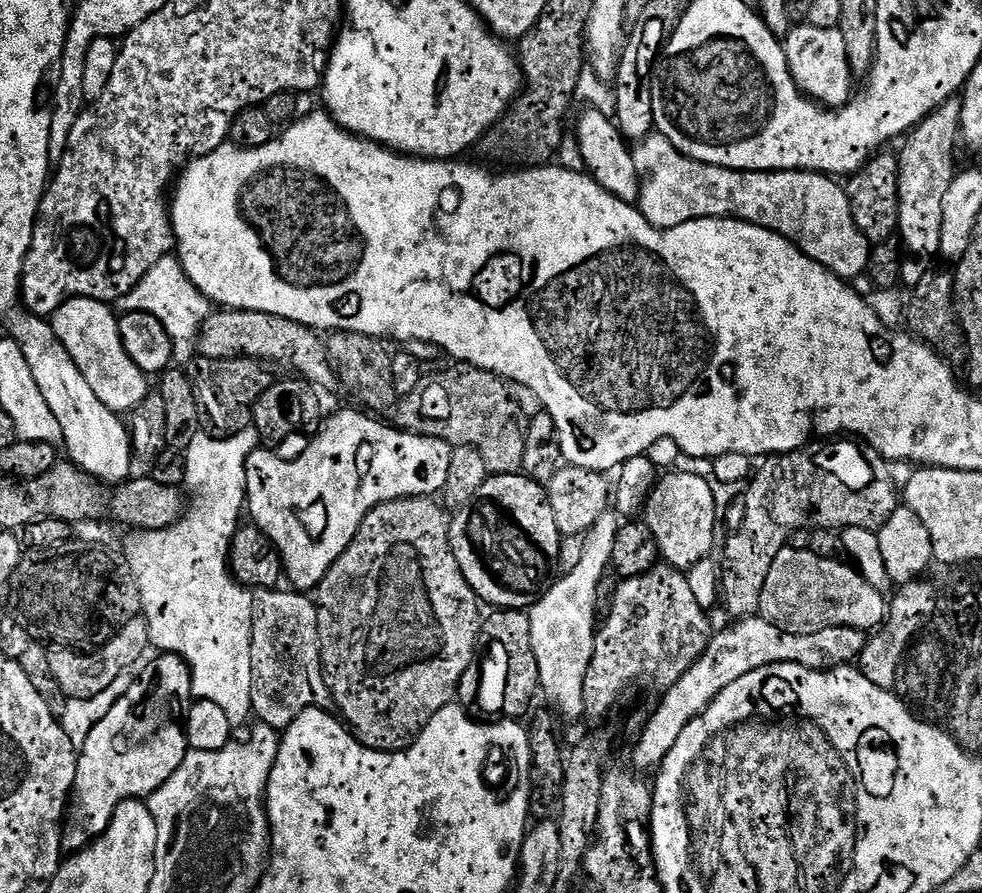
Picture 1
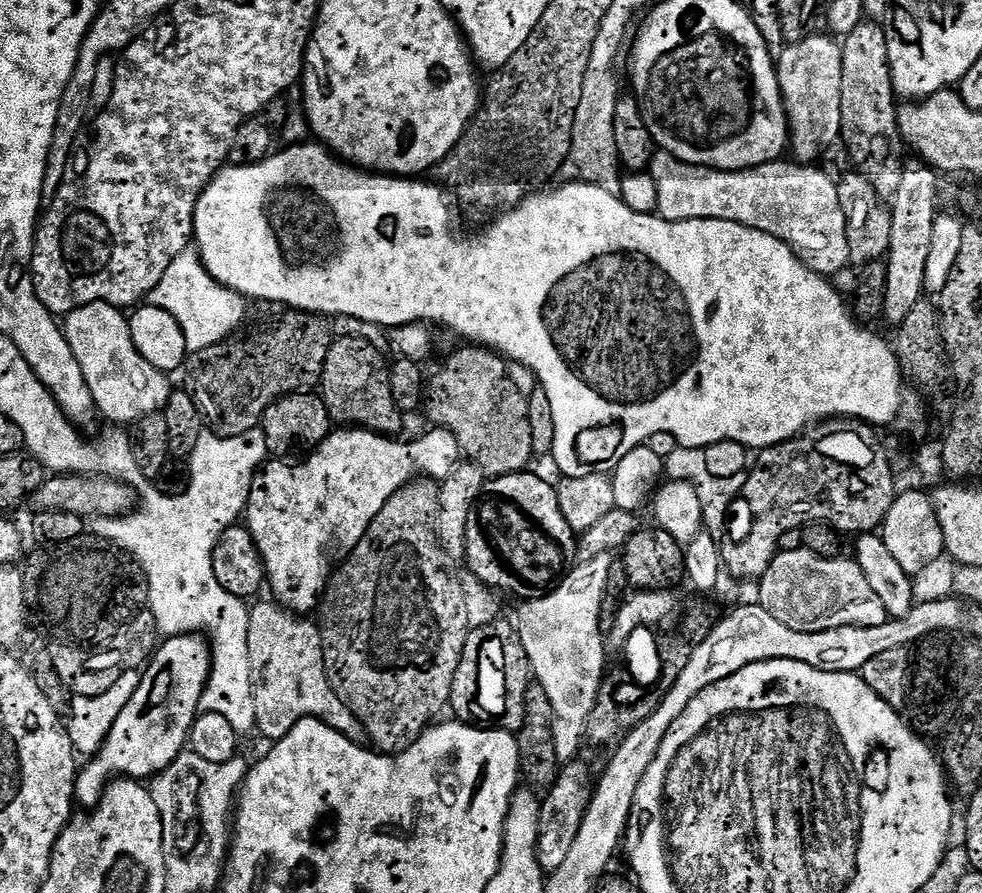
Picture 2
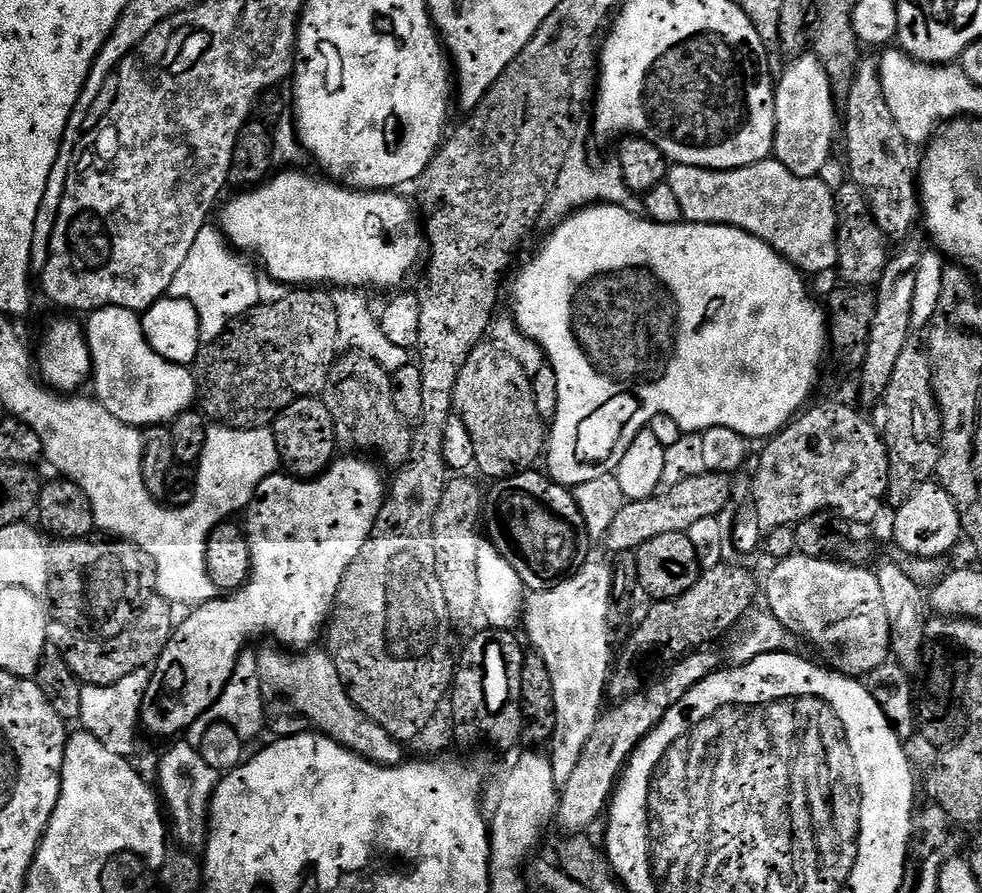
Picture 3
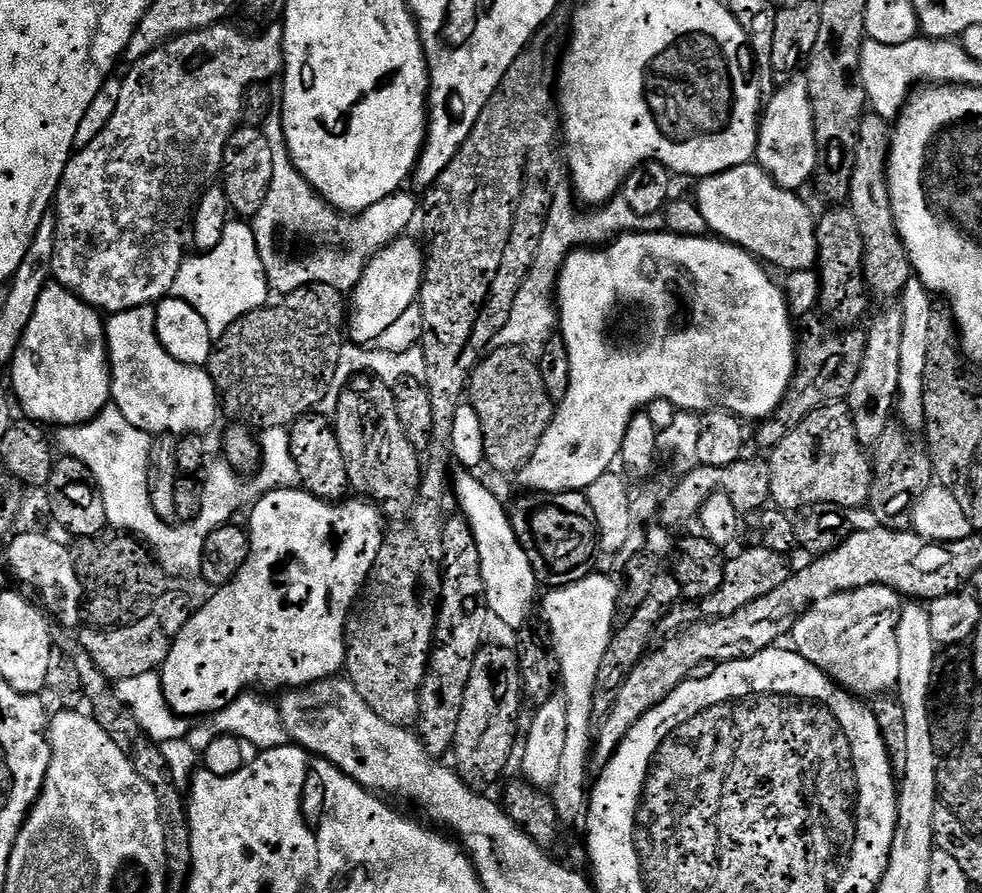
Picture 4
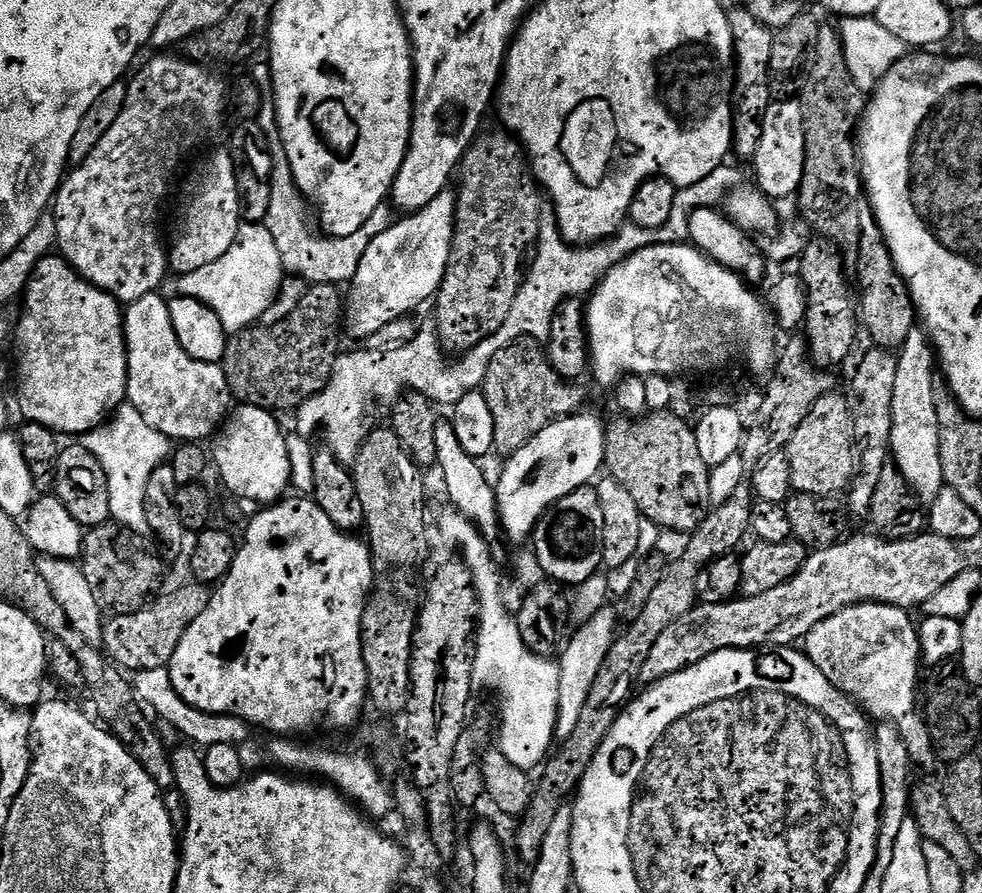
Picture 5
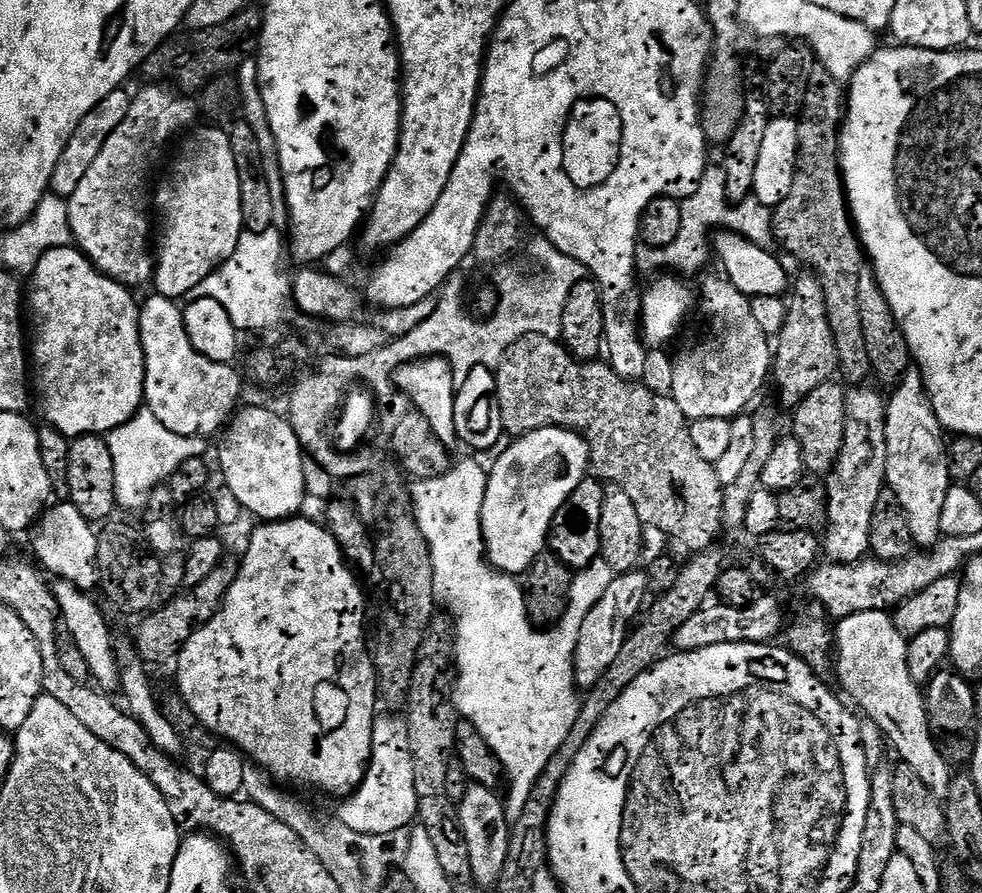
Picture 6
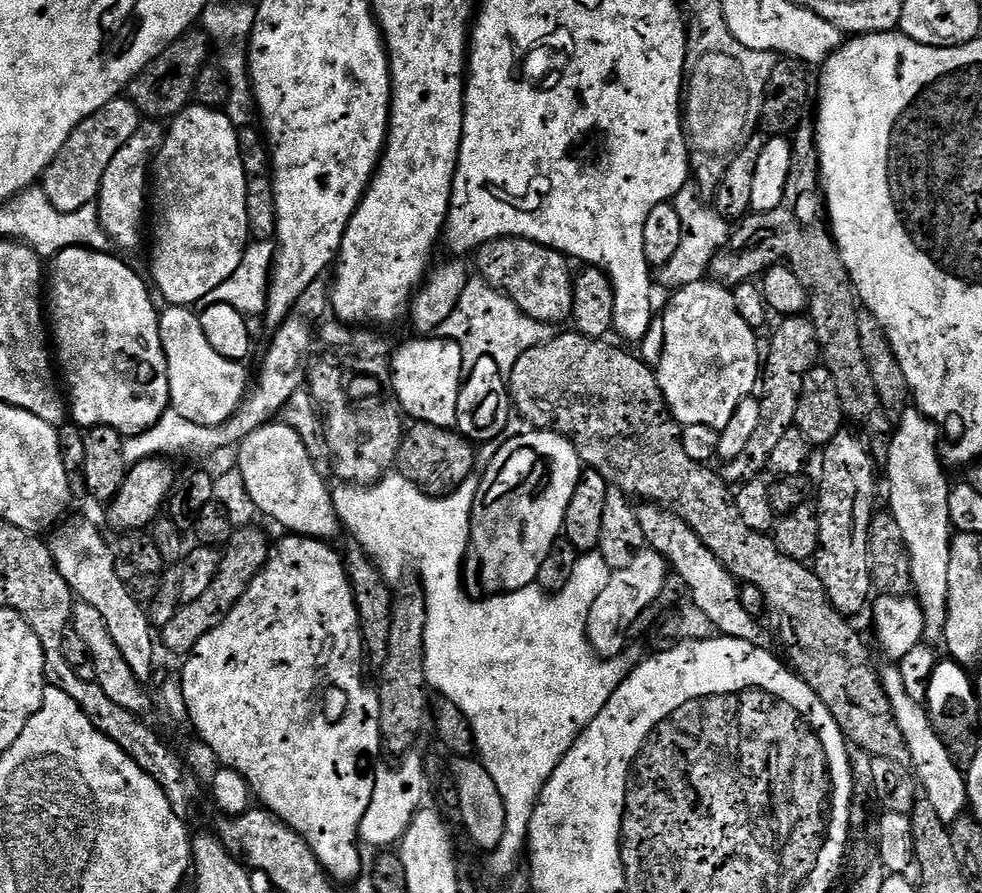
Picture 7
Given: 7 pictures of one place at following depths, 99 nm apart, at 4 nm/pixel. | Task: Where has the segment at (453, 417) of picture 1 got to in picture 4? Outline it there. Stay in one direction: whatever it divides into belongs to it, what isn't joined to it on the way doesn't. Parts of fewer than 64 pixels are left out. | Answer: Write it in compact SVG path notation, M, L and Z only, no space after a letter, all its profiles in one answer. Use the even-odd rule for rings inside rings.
M493 347L472 369L470 383L466 389L472 409L478 414L478 422L482 422L482 442L487 467L492 467L496 472L512 472L512 474L519 473L532 457L554 415L554 401L546 394L539 363L527 351L519 352L514 347Z

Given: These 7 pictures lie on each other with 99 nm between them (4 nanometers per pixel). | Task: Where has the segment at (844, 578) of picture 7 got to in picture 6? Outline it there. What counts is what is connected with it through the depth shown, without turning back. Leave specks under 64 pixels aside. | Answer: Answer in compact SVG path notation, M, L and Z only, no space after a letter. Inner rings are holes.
M852 386L846 392L846 434L836 465L826 476L828 522L822 536L822 548L829 561L858 564L870 552L870 522L874 502L886 488L886 414L885 397L869 386Z

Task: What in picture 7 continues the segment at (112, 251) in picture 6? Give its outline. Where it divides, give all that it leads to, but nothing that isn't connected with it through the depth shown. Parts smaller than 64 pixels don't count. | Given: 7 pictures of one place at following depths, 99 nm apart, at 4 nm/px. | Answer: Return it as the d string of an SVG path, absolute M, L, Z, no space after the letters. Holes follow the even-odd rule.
M160 122L141 123L140 129L114 154L110 166L106 166L106 174L102 178L98 211L100 224L108 235L109 241L120 248L136 248L140 239L146 236L146 220L144 224L144 204L150 200L150 169L156 158L156 151L164 141L166 128Z

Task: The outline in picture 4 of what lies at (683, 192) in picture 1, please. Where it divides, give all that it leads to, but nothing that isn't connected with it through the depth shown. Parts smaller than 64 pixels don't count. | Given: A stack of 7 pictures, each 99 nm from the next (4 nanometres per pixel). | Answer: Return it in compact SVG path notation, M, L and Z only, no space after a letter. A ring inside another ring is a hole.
M759 164L734 166L717 176L703 177L697 184L700 185L696 188L694 203L702 218L706 218L708 232L713 237L745 248L757 260L773 269L781 268L784 274L806 270L816 264L817 217L812 217L800 194L778 186Z

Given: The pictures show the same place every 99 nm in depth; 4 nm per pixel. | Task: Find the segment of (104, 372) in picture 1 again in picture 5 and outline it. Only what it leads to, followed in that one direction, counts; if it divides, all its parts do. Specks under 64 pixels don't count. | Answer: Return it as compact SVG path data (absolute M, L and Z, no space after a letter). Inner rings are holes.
M151 292L146 294L146 298L138 298L132 304L127 305L124 314L124 337L126 338L126 346L128 347L128 398L127 403L133 404L138 410L138 414L142 416L154 430L158 430L164 436L173 442L204 442L209 439L224 424L226 417L230 412L230 405L233 403L234 397L232 391L228 389L228 379L220 364L207 364L206 362L198 362L194 358L190 358L190 354L186 354L186 350L182 350L182 346L178 342L178 334L174 334L174 322L170 322L170 310L168 309L169 301L163 300L163 295Z

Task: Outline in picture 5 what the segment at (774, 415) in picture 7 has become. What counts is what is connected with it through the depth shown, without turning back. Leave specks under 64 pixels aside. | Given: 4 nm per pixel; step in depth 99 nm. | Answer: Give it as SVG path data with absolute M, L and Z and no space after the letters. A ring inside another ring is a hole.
M810 242L804 247L804 253L798 257L798 275L801 284L804 285L805 292L808 293L808 309L806 318L802 325L806 333L808 342L808 354L812 358L812 363L818 368L825 370L836 370L836 367L847 358L852 352L852 347L856 344L856 328L858 332L858 304L854 299L854 288L848 285L848 280L844 277L846 265L841 253L833 245L827 242Z

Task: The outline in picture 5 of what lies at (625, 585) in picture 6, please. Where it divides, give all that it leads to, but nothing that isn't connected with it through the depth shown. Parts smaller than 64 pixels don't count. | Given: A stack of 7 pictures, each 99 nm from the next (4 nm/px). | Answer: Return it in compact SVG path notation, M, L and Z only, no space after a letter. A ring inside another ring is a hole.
M611 606L599 608L591 613L590 619L582 628L571 633L558 656L560 677L558 678L558 706L556 707L557 737L569 736L582 715L582 706L586 706L586 698L590 694L590 686L594 686L594 678L598 678L598 670L602 670L602 662L606 662L606 654L610 654L610 646L618 635L616 628L616 612Z

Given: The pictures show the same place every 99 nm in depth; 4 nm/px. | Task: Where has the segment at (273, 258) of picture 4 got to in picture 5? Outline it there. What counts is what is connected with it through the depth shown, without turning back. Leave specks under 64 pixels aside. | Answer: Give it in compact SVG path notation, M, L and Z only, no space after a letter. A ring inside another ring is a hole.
M268 62L255 64L251 65L250 74L254 78L254 82L258 82L258 94L262 94L262 110L257 114L255 123L260 124L266 134L265 149L271 158L270 205L263 225L272 235L287 275L301 278L309 285L347 285L356 276L358 266L361 265L362 255L370 246L370 242L379 234L385 233L394 223L393 207L387 203L380 204L370 218L362 224L362 229L355 234L341 237L318 236L318 238L312 234L306 220L308 204L294 182L289 156L286 154L285 144L282 142L282 134L278 126L276 95L272 89L272 65Z

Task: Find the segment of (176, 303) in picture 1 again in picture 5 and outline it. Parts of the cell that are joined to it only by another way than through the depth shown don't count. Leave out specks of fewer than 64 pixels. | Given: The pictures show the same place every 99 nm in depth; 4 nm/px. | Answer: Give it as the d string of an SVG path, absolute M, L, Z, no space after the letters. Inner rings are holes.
M241 223L238 234L235 236L233 246L214 263L209 266L202 266L186 276L179 277L177 291L179 295L192 297L196 301L203 302L208 308L218 314L225 332L229 335L236 335L244 328L253 327L259 323L263 314L270 309L280 290L281 282L286 277L278 248L267 228L261 224Z

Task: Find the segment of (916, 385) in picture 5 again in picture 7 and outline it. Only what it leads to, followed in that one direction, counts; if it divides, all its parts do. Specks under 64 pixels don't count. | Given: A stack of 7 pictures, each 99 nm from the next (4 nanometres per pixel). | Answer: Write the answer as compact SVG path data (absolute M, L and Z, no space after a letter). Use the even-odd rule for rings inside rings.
M910 406L895 421L894 431L888 445L888 504L892 516L906 538L910 550L910 574L912 575L912 592L922 606L924 614L924 640L940 642L944 638L944 627L948 617L948 591L950 590L950 546L954 529L950 522L950 494L945 465L942 463L942 433L932 421L927 420L919 408Z

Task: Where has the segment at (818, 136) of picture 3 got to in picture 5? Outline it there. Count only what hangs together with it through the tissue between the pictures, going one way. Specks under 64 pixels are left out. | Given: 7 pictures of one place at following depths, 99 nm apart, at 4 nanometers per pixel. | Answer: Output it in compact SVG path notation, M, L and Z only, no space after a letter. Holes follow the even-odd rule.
M799 99L776 100L768 108L762 126L762 138L754 157L756 180L761 192L779 202L787 196L795 197L800 190L806 162L806 134L802 122L802 106Z

